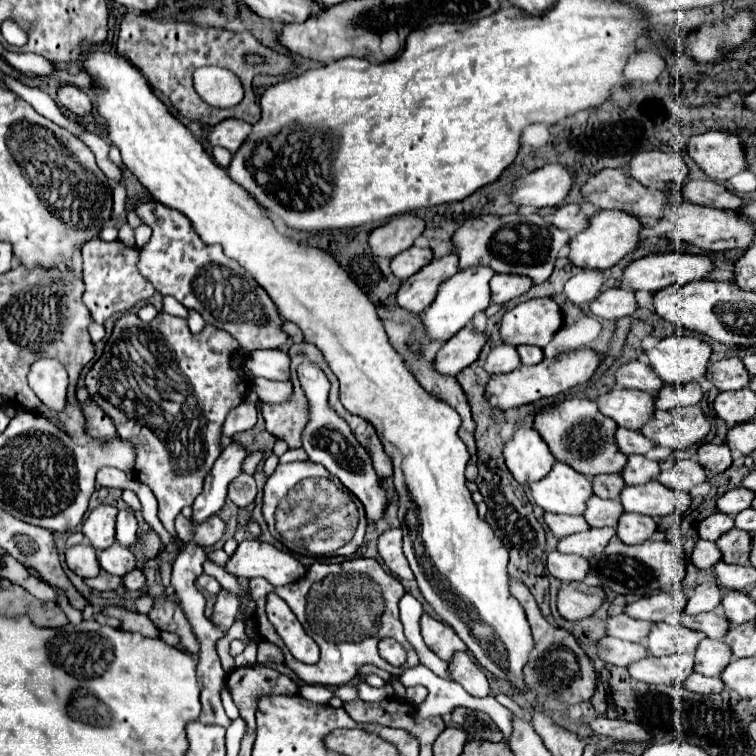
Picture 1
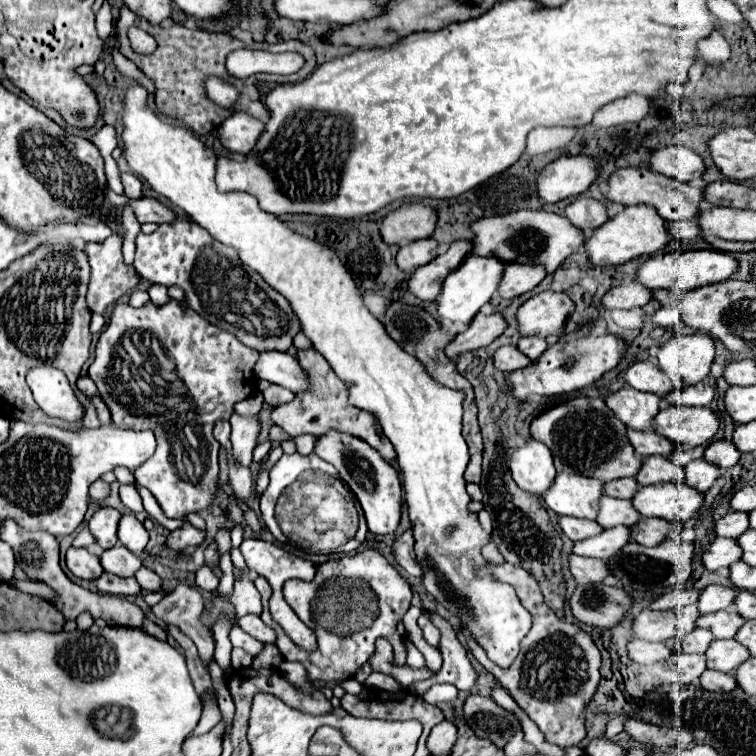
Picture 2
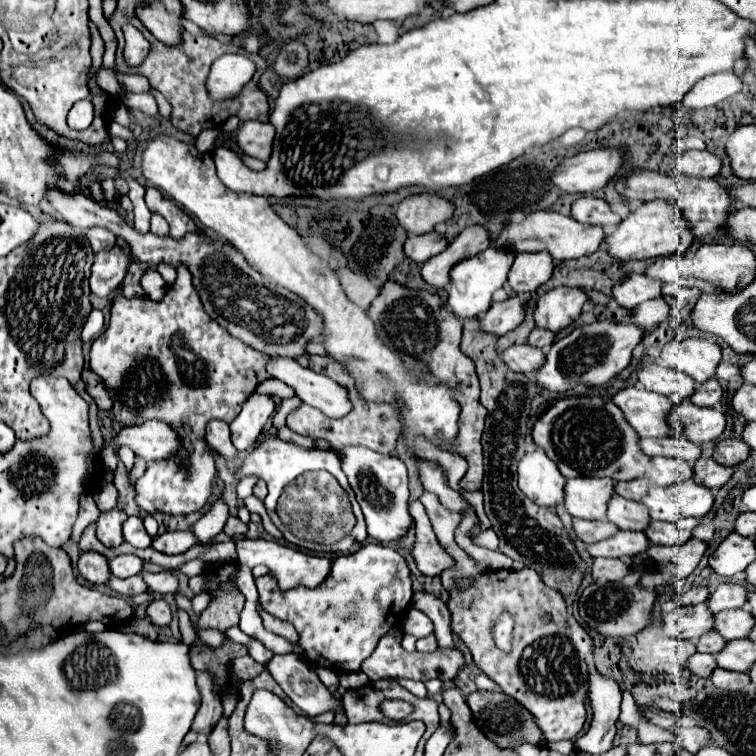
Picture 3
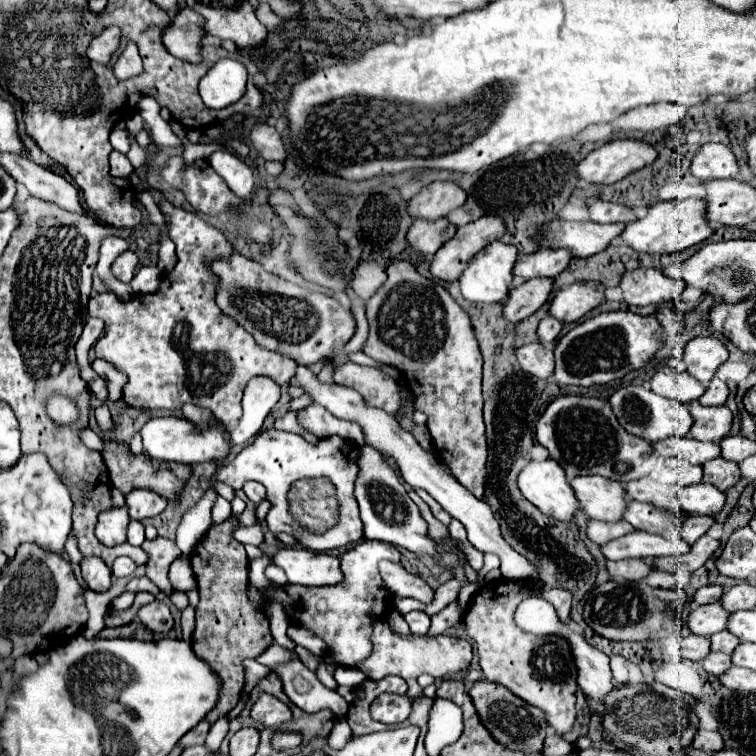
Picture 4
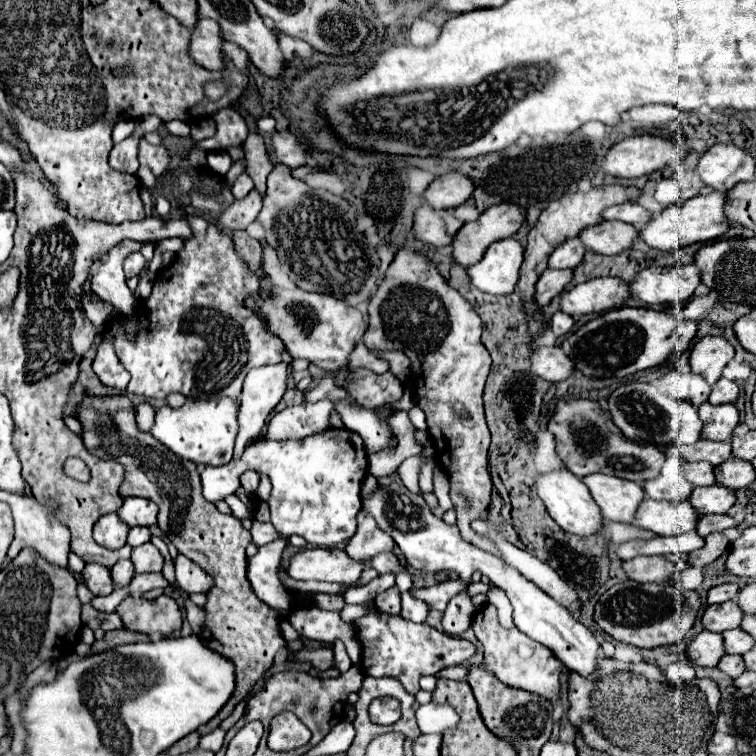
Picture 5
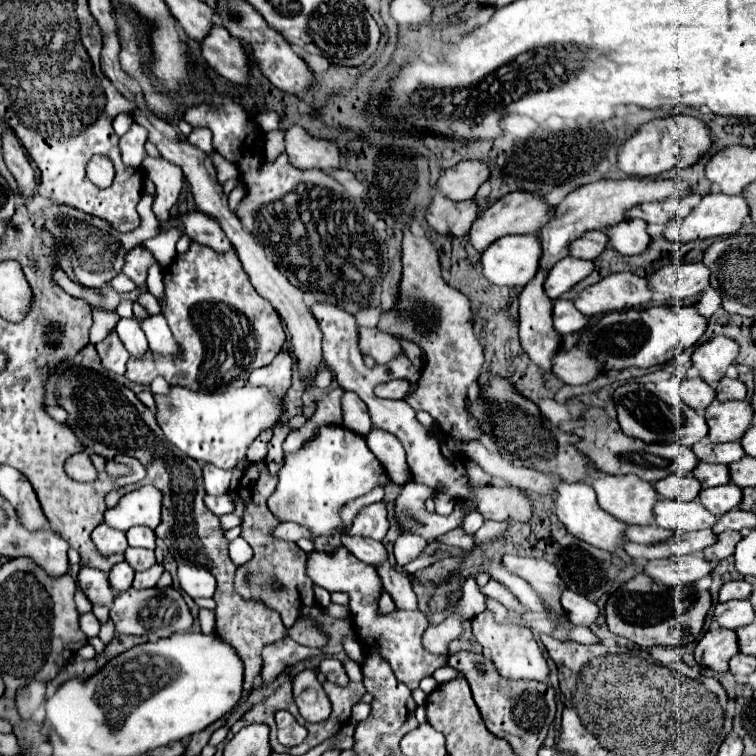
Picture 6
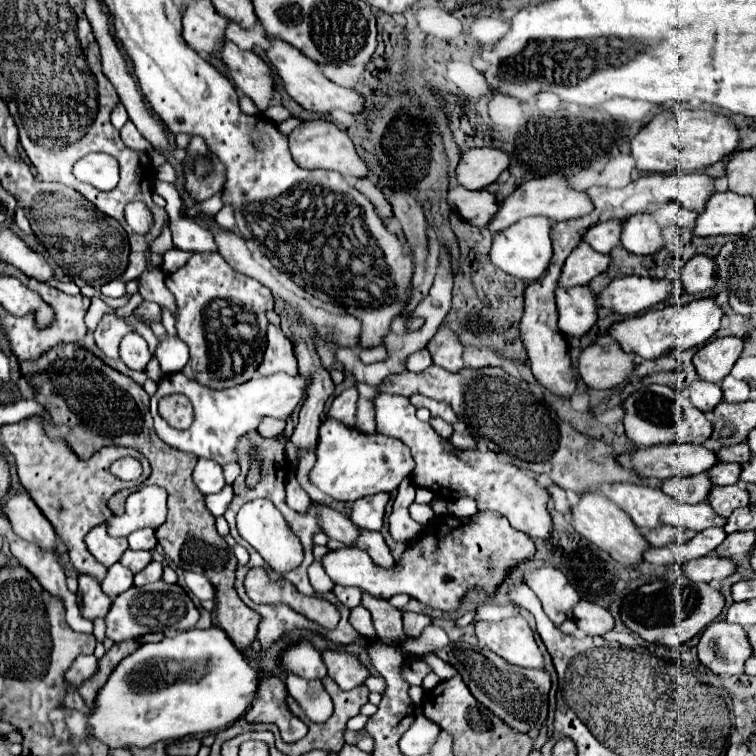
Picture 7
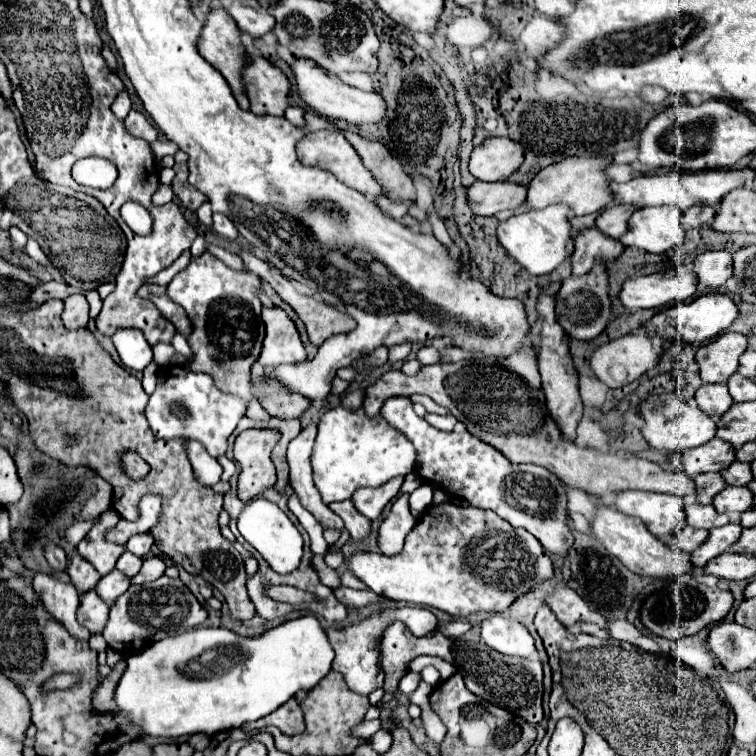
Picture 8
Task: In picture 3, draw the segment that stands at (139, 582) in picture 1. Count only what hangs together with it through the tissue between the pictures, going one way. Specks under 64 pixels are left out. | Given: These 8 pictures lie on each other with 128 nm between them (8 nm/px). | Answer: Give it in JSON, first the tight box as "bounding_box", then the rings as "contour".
{"bounding_box":[140,572,178,594],"contour":[[[140,572],[142,580],[148,584],[148,588],[152,592],[160,592],[160,594],[174,594],[178,588],[178,580],[172,576],[172,572]]]}

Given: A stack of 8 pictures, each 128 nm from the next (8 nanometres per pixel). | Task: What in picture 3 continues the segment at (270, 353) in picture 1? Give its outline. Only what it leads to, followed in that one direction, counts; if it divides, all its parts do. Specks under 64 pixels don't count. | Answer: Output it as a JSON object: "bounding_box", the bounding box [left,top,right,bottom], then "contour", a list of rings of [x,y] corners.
{"bounding_box":[266,356,352,418],"contour":[[[276,356],[266,364],[266,370],[270,376],[292,386],[302,402],[322,410],[330,418],[340,418],[352,410],[346,390],[340,384],[322,374],[316,374],[310,368],[300,366],[292,358]]]}

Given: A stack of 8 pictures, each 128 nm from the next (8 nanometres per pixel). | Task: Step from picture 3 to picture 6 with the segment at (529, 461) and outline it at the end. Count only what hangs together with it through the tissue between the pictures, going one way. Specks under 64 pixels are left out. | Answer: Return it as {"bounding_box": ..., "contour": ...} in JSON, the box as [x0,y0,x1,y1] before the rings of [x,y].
{"bounding_box":[554,480,624,552],"contour":[[[560,480],[556,484],[556,494],[554,494],[554,512],[556,516],[560,518],[560,522],[566,526],[566,530],[596,546],[596,548],[602,548],[602,550],[608,550],[608,552],[614,552],[618,548],[618,542],[622,542],[622,534],[624,534],[624,522],[612,518],[608,512],[604,512],[598,502],[596,502],[596,492],[590,484],[586,482],[566,482],[566,480]]]}

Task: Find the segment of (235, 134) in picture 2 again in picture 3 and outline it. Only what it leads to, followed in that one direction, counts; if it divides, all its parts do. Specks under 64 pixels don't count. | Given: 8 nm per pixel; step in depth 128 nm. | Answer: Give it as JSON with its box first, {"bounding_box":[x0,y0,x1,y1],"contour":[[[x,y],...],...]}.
{"bounding_box":[236,120,274,160],"contour":[[[246,120],[240,122],[236,130],[236,146],[258,160],[268,160],[272,152],[272,138],[274,138],[274,128],[272,124],[264,124],[258,120]]]}

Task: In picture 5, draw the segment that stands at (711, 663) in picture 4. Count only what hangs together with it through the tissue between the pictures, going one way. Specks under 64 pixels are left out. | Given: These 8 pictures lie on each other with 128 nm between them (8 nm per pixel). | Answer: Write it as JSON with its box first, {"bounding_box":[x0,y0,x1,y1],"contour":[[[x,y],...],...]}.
{"bounding_box":[718,654,746,678],"contour":[[[726,654],[726,656],[720,658],[718,670],[722,670],[724,674],[728,674],[730,678],[738,678],[746,668],[744,668],[742,656],[728,656],[728,654]]]}

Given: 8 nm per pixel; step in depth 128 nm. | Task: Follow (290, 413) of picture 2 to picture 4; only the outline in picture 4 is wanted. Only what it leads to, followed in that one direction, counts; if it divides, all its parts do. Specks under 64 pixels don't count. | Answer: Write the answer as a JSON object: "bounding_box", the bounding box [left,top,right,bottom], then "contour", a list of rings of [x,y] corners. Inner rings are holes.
{"bounding_box":[298,362,400,446],"contour":[[[346,362],[334,368],[334,382],[354,388],[356,392],[360,392],[368,406],[382,408],[392,416],[400,408],[398,384],[374,368]],[[318,406],[302,408],[298,412],[298,422],[302,424],[302,428],[306,428],[312,434],[316,434],[318,438],[344,436],[344,440],[352,440],[354,444],[360,444],[360,446],[366,444],[360,424],[338,420],[330,412],[326,412],[324,408],[318,408]]]}

